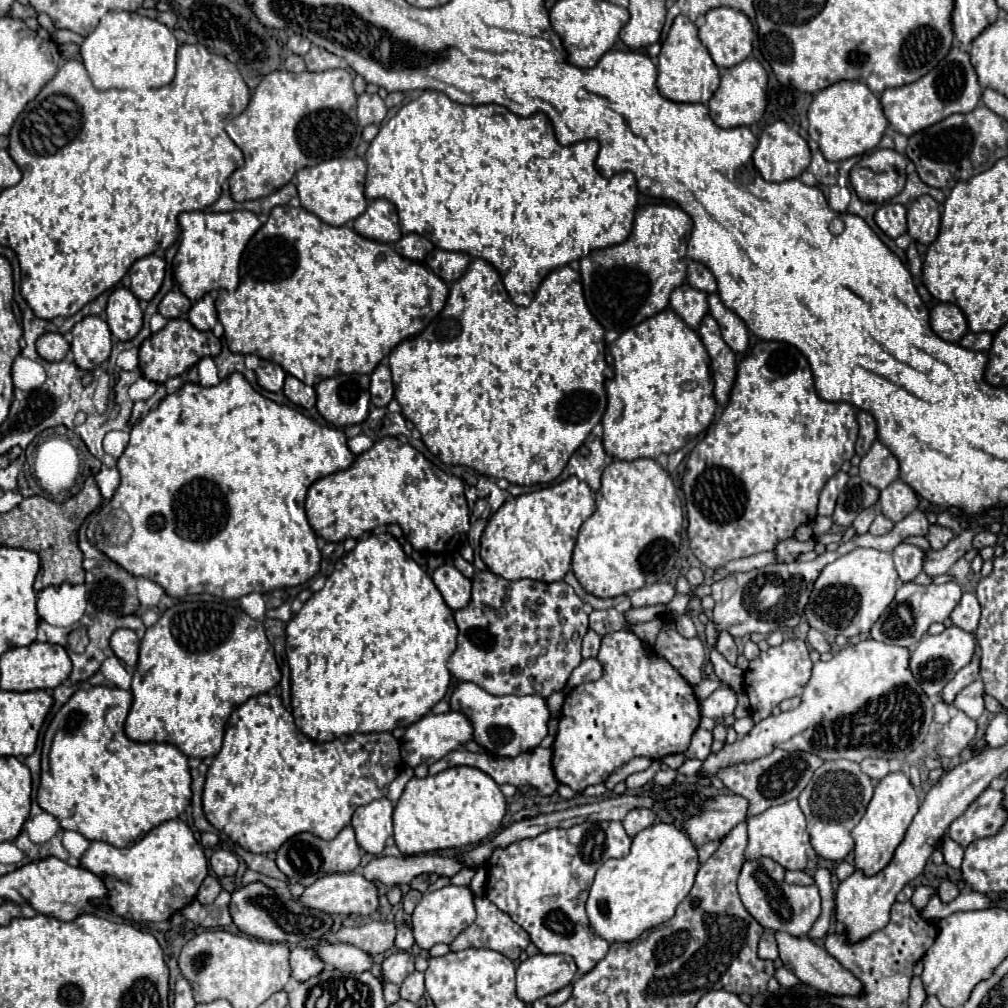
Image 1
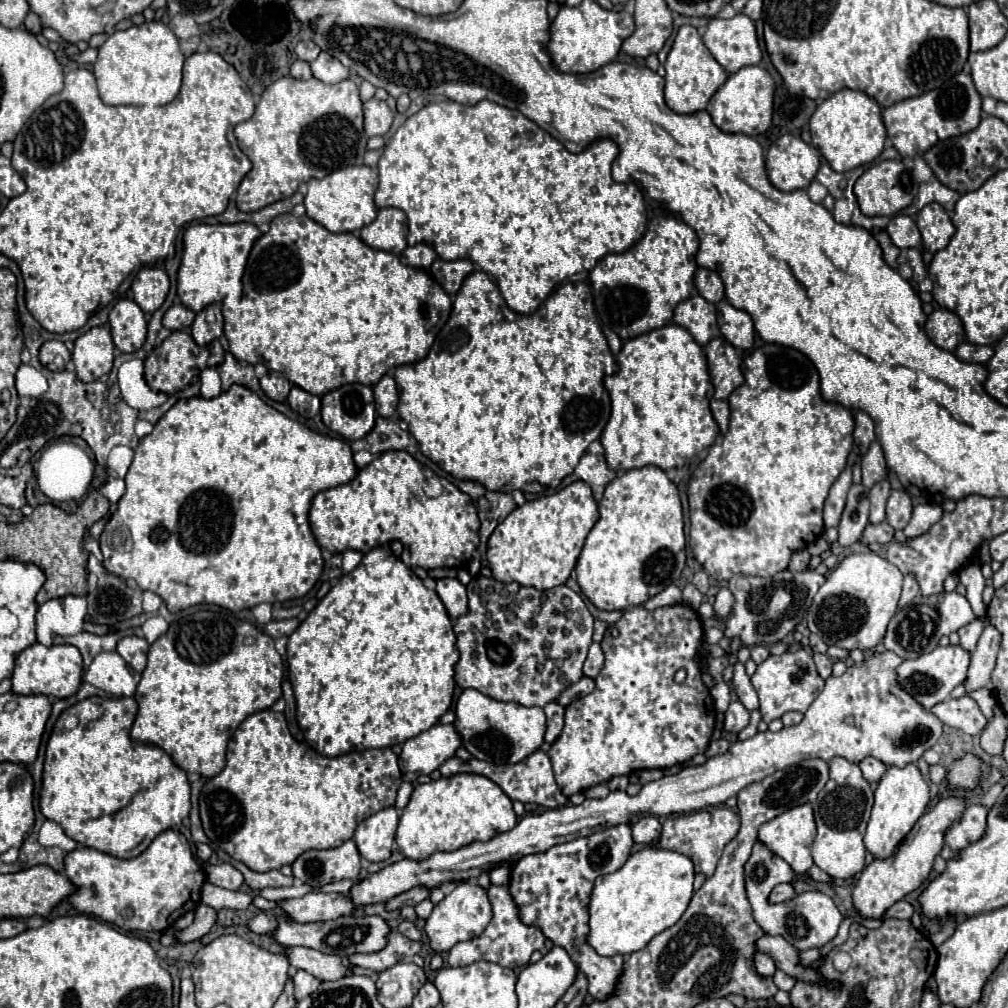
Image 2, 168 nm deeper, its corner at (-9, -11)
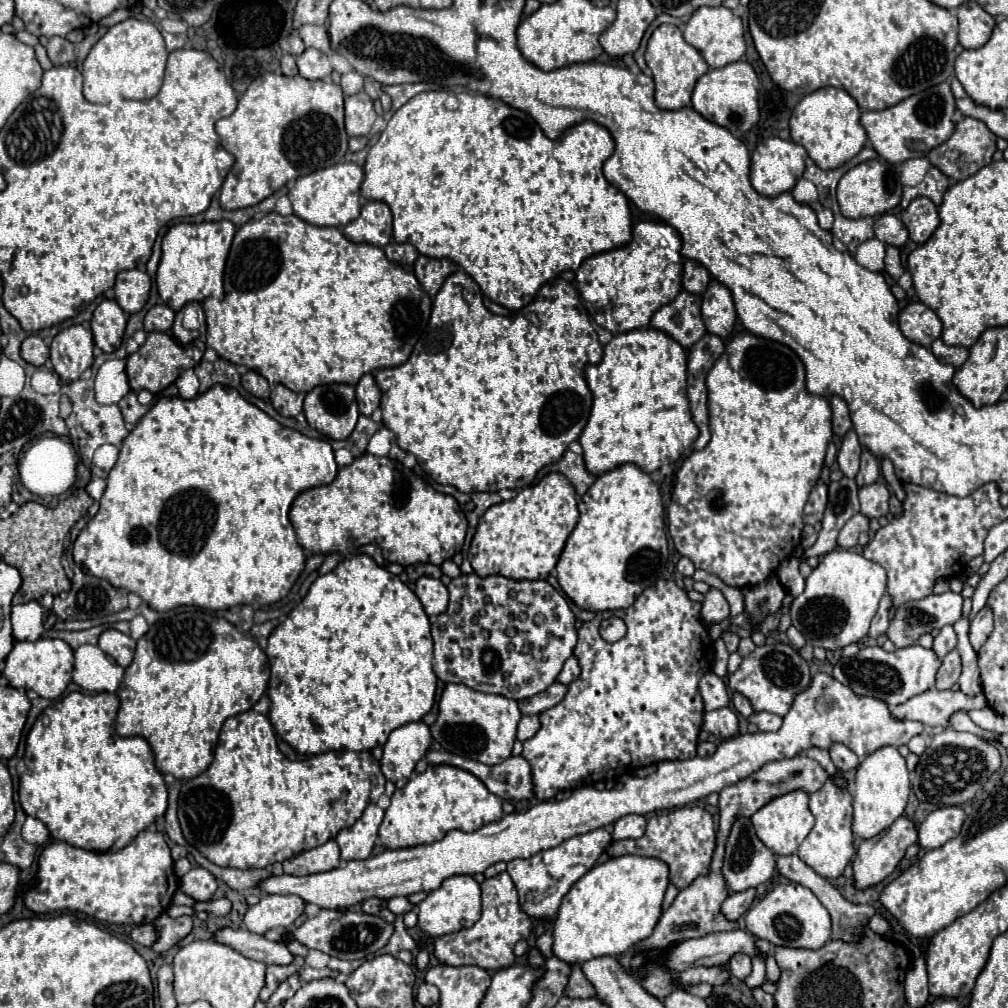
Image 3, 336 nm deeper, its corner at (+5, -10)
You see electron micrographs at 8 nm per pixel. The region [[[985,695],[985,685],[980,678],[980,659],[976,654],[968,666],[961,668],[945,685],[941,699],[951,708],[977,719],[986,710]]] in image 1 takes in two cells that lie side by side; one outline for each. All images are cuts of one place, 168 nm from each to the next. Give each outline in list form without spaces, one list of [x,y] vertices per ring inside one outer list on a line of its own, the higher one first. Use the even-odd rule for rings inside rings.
[[[976,654],[968,666],[961,668],[961,670],[955,674],[955,677],[945,685],[941,699],[943,699],[945,704],[951,706],[957,694],[978,677],[980,677],[980,659]]]
[[[976,678],[969,686],[963,688],[955,697],[951,708],[962,710],[973,719],[979,718],[985,709],[985,685],[982,678]]]

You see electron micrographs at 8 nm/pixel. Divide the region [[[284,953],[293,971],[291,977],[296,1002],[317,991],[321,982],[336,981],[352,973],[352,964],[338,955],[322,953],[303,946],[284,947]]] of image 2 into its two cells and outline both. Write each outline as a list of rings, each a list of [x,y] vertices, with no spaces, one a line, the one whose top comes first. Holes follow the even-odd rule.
[[[303,946],[284,947],[284,953],[292,971],[306,971],[320,982],[336,981],[352,973],[352,964],[338,955],[322,953]]]
[[[295,970],[291,977],[293,978],[294,998],[296,998],[296,1002],[309,997],[311,993],[318,990],[321,984],[320,980],[310,975],[310,973],[306,973],[306,971]]]

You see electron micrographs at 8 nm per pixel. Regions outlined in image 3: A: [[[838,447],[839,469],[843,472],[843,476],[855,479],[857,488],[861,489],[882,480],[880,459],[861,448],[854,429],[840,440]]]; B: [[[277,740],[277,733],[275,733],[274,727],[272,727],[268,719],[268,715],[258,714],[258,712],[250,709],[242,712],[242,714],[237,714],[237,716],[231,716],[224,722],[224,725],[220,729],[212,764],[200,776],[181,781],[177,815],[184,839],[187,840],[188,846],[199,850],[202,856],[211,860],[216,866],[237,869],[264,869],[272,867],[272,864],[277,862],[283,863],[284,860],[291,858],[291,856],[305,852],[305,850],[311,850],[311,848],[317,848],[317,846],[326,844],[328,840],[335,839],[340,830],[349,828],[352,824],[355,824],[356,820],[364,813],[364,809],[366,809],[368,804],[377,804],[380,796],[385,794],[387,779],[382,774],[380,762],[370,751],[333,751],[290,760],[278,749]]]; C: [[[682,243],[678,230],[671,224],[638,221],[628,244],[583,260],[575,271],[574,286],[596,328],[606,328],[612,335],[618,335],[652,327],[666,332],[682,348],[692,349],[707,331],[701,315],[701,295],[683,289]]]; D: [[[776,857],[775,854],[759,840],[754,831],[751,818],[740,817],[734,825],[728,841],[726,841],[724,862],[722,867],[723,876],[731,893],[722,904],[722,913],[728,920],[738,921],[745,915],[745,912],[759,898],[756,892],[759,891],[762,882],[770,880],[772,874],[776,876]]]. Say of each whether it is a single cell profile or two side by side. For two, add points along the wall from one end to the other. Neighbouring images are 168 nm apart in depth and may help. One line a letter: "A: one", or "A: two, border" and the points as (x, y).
A: two, border (863, 449), (860, 452), (860, 463), (858, 471), (854, 476), (855, 478)
B: one
C: two, border (682, 288), (668, 303), (664, 303), (654, 313), (649, 322), (650, 326)
D: two, border (758, 888), (753, 886), (731, 893)

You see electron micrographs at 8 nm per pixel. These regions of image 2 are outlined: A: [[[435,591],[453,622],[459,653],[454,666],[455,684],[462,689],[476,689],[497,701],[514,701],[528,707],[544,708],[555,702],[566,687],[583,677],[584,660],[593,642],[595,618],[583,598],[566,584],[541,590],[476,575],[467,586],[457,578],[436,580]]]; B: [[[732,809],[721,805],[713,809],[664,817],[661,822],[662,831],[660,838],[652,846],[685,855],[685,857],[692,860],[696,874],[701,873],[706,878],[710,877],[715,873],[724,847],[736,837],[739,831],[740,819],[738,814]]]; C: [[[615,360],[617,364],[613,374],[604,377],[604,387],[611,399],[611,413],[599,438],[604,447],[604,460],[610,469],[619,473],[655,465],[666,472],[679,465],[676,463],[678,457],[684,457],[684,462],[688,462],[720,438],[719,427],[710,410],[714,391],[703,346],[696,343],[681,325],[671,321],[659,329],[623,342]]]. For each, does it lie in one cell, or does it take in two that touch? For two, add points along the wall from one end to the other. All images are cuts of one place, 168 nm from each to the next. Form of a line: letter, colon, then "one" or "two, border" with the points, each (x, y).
A: two, border (466, 586), (467, 610), (452, 621)
B: one
C: one

